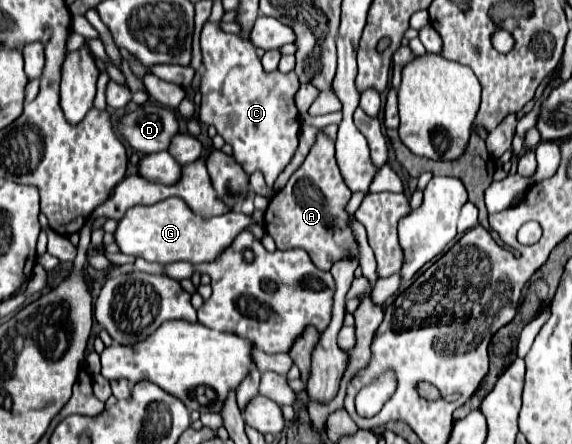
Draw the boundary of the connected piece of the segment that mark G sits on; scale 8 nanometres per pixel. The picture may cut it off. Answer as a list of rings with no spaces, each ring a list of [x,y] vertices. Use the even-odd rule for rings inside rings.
[[[177,197],[159,201],[149,207],[135,207],[125,213],[115,231],[115,243],[121,253],[143,257],[145,261],[155,261],[169,265],[175,261],[187,261],[191,265],[215,261],[249,224],[262,223],[264,211],[255,210],[251,217],[243,213],[225,213],[217,217],[201,217],[191,211],[191,207]]]

